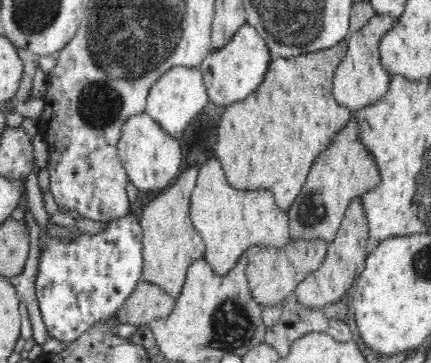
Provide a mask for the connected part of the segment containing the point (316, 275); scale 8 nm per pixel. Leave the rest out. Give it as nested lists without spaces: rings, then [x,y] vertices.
[[[357,196],[351,200],[351,204],[346,208],[341,226],[337,231],[337,236],[333,242],[328,244],[328,251],[321,266],[315,272],[309,272],[299,284],[293,294],[304,307],[322,308],[327,304],[333,304],[345,292],[349,292],[352,284],[356,280],[358,273],[368,256],[365,252],[367,242],[369,242],[369,229],[366,214],[362,205],[362,197]]]

